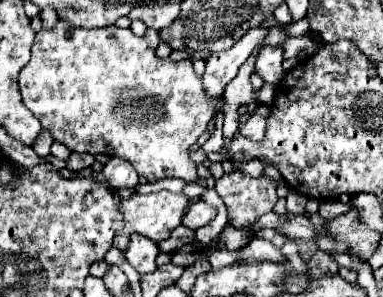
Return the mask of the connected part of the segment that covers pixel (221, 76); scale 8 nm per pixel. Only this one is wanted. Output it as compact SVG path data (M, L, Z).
M254 27L250 29L236 45L230 49L212 53L210 59L206 61L206 71L202 75L204 89L212 97L222 97L224 87L236 77L240 65L254 53L256 47L260 47L268 37L268 27Z

